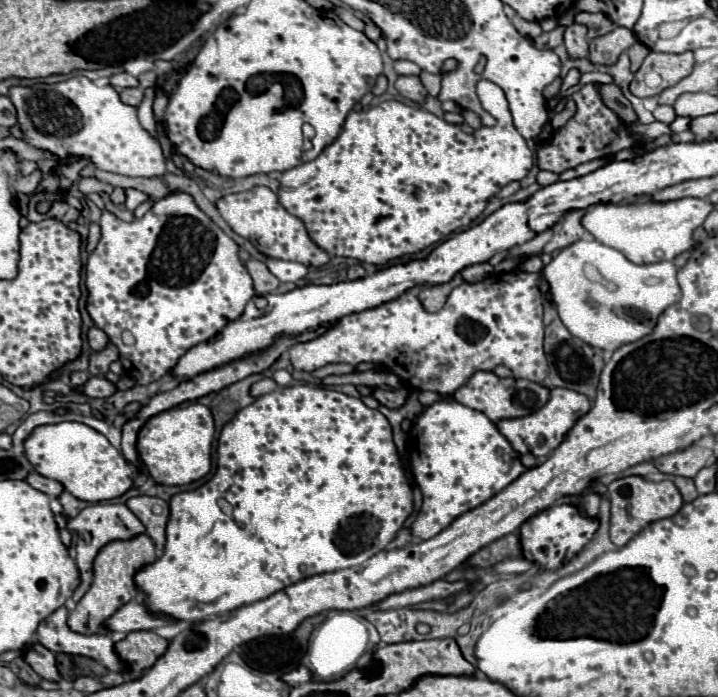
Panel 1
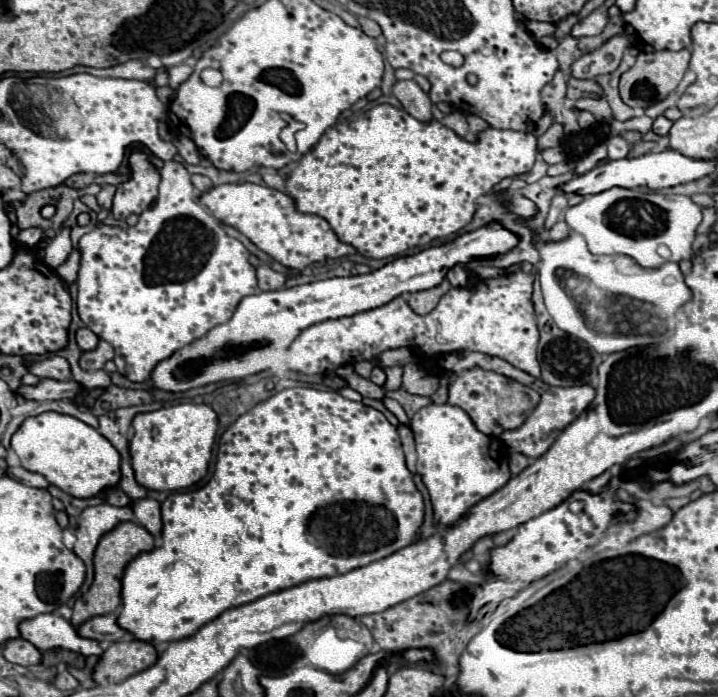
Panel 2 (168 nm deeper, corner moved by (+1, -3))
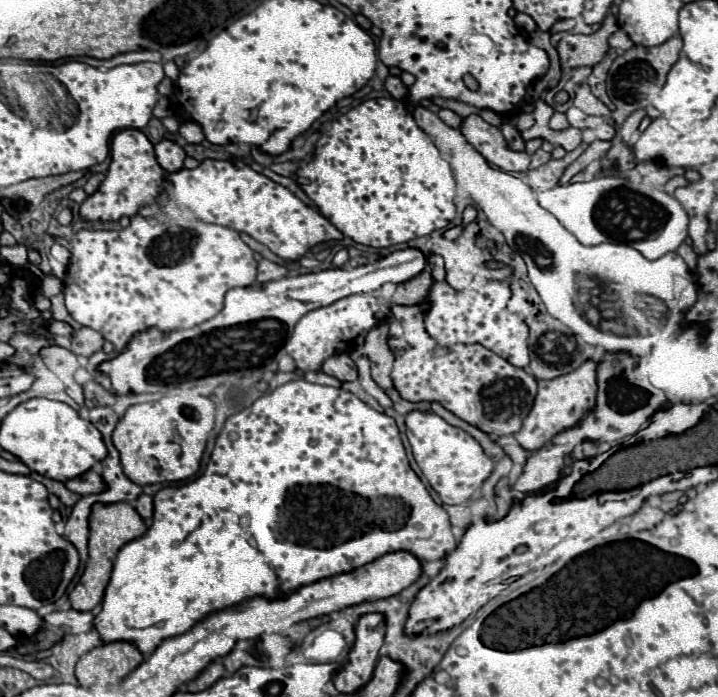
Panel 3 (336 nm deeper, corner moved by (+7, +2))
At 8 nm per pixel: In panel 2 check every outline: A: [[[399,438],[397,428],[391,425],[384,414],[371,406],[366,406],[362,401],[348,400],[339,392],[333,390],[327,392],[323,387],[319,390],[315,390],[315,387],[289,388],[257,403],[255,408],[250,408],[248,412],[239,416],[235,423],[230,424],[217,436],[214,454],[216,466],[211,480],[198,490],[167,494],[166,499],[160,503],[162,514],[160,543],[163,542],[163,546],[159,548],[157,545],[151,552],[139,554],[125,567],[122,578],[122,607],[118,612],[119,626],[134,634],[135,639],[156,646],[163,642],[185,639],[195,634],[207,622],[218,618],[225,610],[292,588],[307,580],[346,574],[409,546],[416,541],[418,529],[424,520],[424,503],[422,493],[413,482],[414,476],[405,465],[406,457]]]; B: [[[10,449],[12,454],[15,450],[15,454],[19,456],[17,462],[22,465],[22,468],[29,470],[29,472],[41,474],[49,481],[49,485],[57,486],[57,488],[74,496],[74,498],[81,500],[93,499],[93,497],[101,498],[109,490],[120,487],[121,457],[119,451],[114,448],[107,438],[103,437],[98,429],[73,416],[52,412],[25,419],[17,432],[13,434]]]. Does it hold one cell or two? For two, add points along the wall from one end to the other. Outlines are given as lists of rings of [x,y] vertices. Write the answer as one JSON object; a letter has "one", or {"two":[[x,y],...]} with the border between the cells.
{"A":"one","B":"one"}

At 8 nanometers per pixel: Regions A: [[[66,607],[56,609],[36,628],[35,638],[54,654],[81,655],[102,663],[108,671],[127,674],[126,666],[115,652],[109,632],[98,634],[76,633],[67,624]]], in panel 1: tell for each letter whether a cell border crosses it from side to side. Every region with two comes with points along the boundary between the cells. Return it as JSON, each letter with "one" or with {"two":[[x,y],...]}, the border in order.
{"A":"one"}

